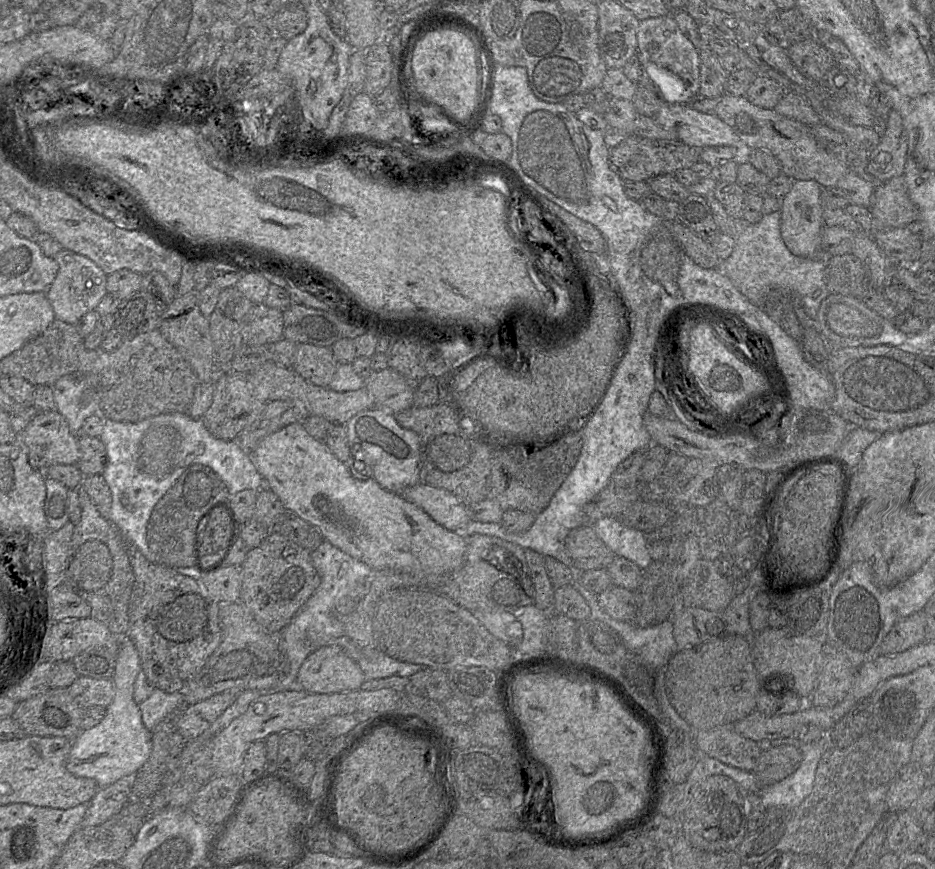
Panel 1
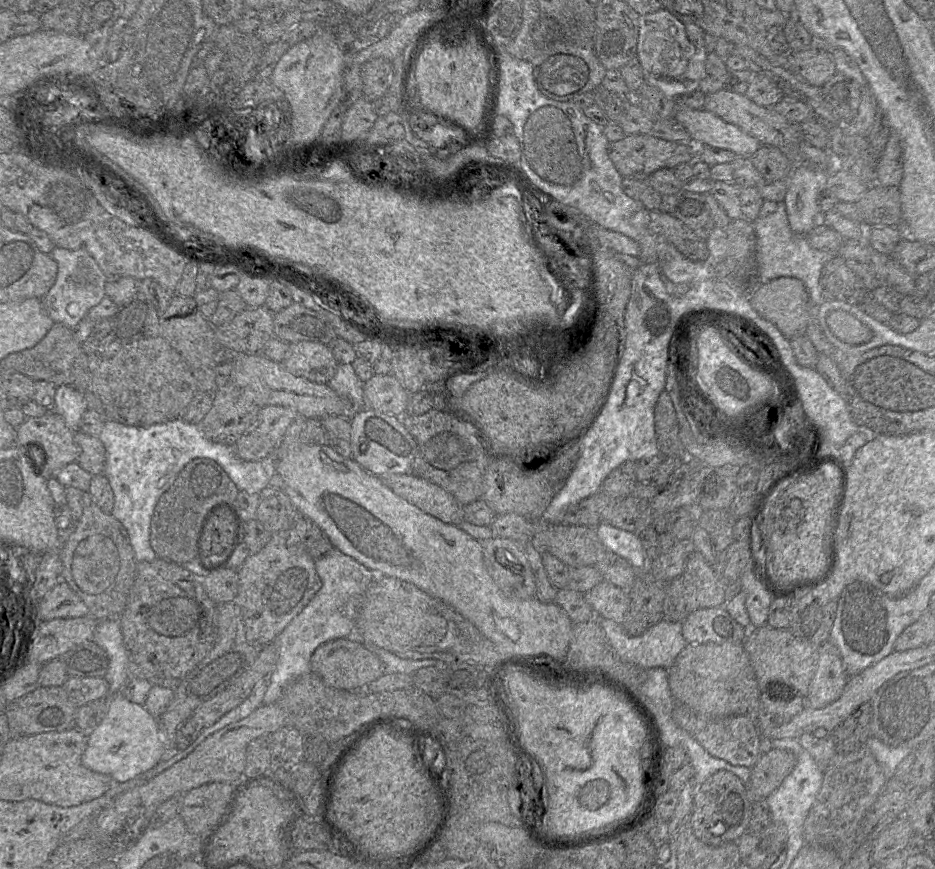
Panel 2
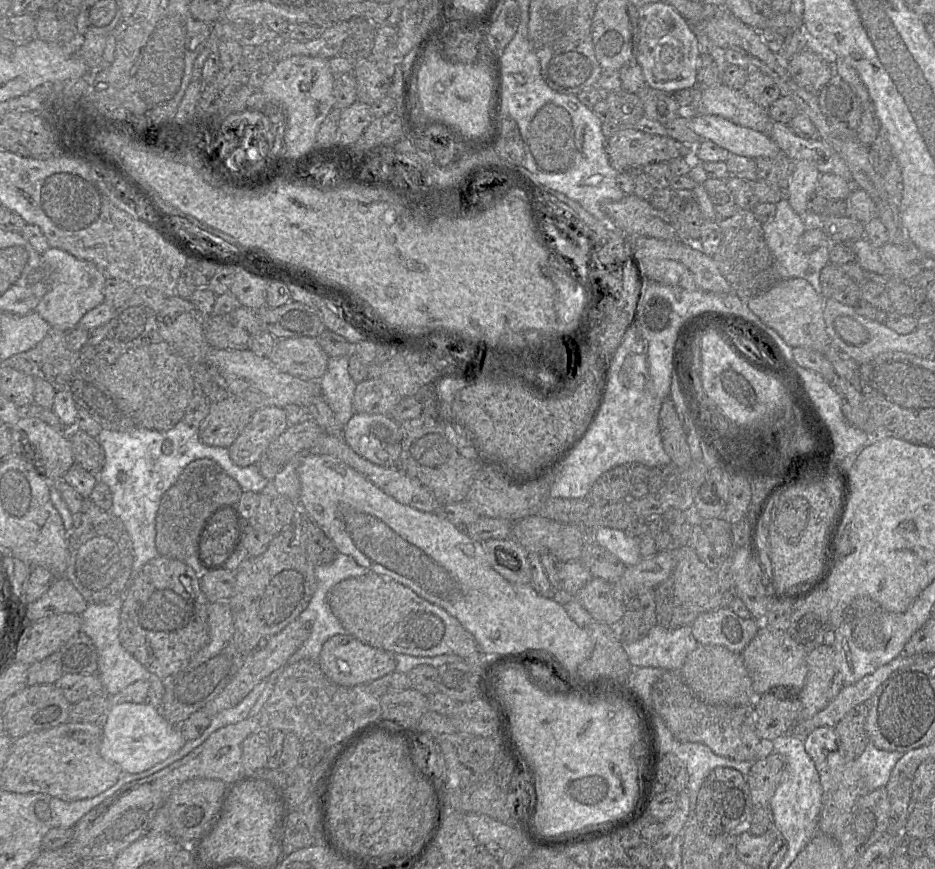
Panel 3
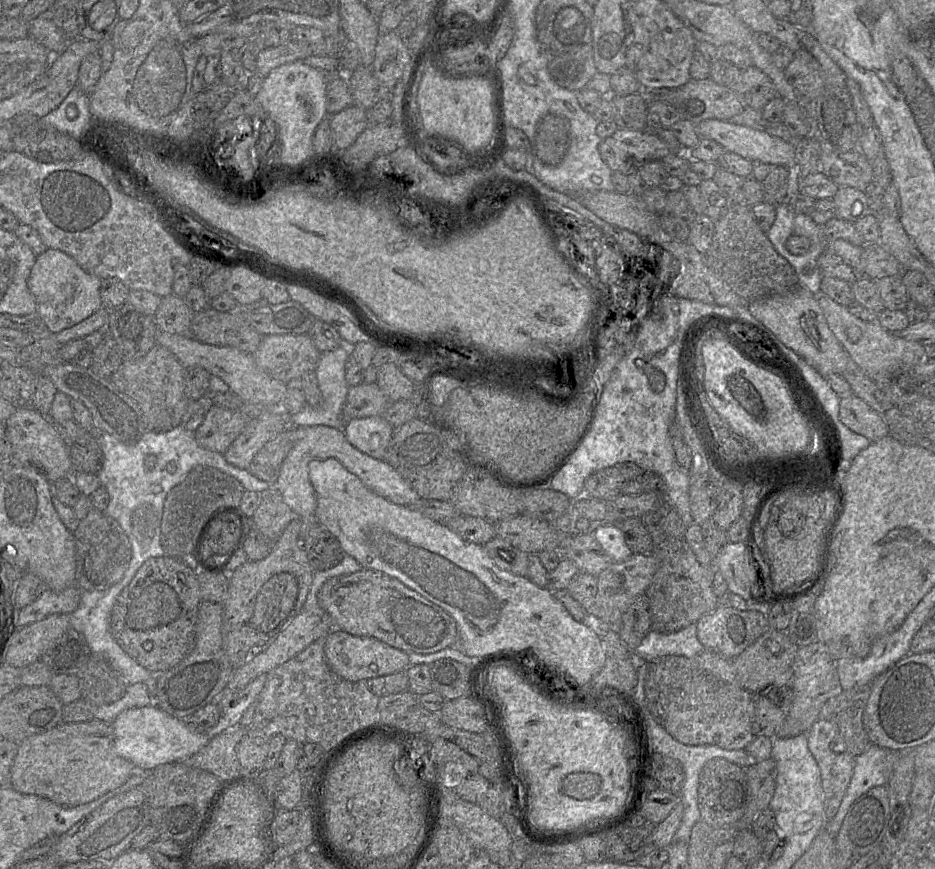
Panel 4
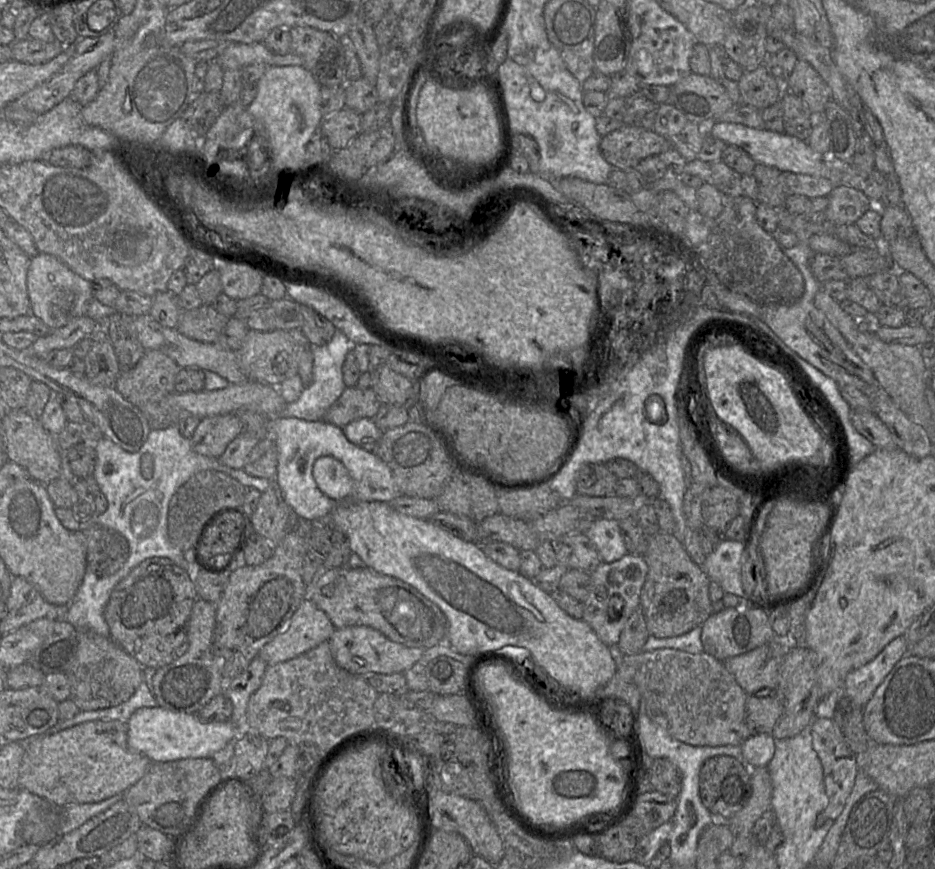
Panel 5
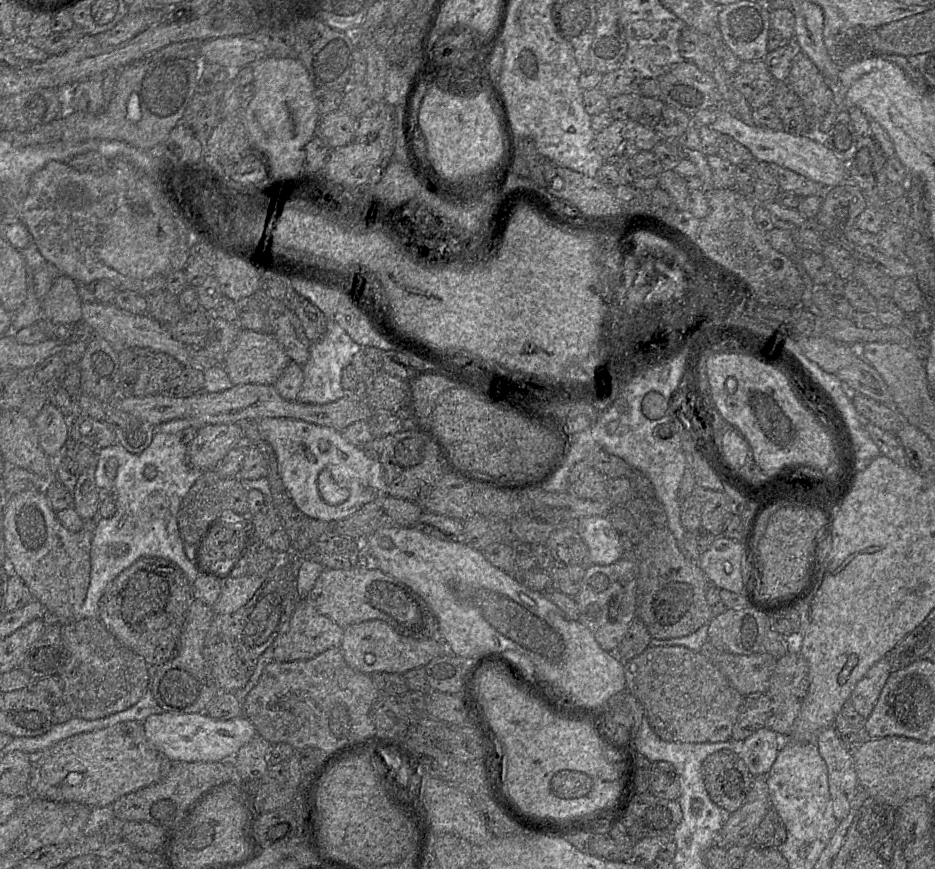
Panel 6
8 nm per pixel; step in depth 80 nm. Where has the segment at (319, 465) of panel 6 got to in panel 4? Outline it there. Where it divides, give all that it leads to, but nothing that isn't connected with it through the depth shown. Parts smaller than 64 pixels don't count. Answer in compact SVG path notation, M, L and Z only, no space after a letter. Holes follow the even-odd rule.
M307 426L296 428L296 443L285 458L274 486L294 515L300 519L314 519L317 506L315 490L309 479L309 463L313 460L334 458L356 475L369 489L394 504L414 507L420 499L408 482L385 460L377 460L357 448L345 437L341 428Z

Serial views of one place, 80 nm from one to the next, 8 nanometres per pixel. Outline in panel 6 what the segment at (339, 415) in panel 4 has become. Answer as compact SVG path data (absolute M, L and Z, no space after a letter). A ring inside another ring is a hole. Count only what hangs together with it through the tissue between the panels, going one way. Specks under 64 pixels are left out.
M328 320L328 329L324 336L316 342L311 342L310 356L303 366L303 385L296 401L322 405L344 397L347 393L341 385L342 373L345 367L351 364L357 348L362 347L358 346L336 322Z

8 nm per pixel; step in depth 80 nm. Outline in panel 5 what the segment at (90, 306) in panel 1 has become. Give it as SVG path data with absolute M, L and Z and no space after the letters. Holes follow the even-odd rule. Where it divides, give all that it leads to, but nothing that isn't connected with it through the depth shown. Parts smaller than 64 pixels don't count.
M39 253L32 257L27 275L30 313L50 329L65 326L70 319L86 315L93 298L93 283L74 273L64 262L51 254Z

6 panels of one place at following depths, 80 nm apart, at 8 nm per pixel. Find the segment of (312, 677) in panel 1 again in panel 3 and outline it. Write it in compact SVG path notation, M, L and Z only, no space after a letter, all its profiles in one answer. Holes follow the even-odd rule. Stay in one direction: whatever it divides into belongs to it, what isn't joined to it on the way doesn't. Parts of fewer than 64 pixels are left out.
M338 634L322 646L318 663L329 680L341 686L367 685L395 671L396 663L388 651L363 643L350 634Z

